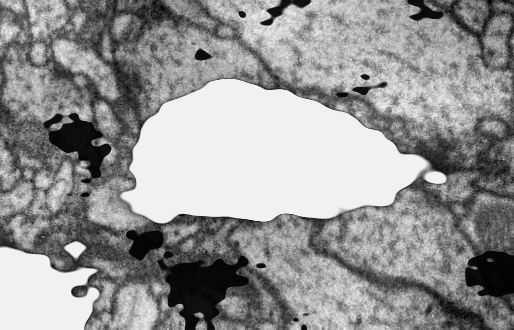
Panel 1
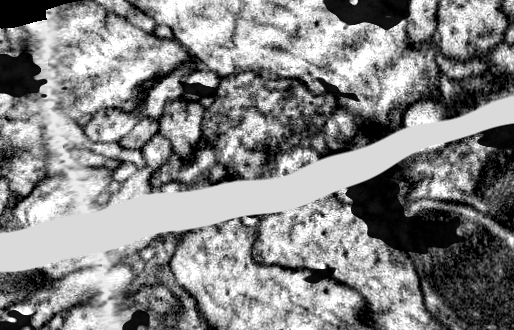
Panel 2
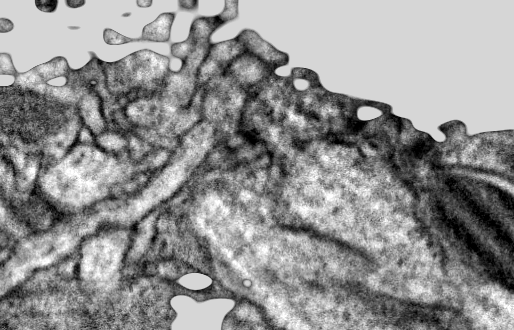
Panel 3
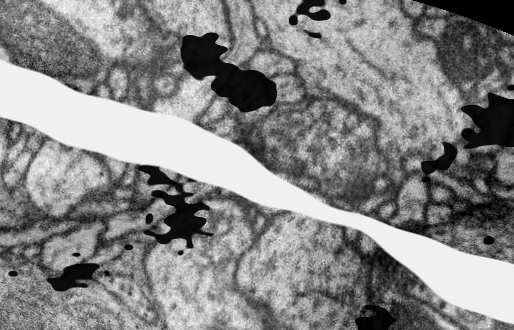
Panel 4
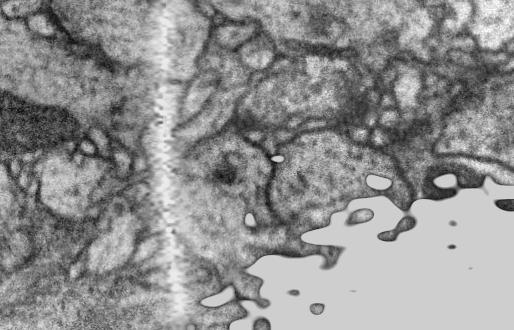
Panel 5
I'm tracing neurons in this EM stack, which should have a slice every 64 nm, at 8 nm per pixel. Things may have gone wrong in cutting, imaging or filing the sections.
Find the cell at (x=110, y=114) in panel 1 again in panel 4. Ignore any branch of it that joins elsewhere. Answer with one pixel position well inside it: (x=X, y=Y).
(x=118, y=81)

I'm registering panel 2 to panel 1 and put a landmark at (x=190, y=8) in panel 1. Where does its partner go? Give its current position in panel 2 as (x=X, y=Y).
(x=123, y=4)

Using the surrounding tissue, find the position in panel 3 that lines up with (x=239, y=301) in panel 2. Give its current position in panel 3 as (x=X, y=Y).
(x=264, y=262)

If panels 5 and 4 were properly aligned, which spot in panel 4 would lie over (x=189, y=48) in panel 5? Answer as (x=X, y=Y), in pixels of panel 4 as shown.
(x=232, y=58)

